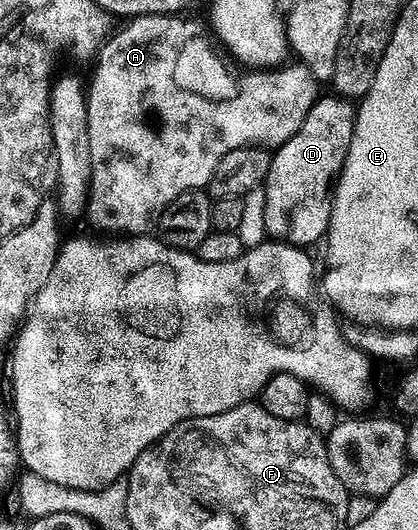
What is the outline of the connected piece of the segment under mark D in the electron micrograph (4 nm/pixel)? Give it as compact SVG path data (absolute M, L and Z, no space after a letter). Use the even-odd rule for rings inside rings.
M339 95L317 97L310 115L286 144L272 153L268 178L263 183L268 237L297 247L309 247L328 232L332 219L334 182L354 135L357 106Z

